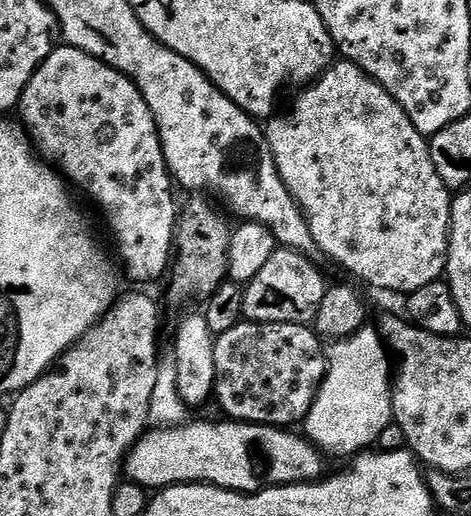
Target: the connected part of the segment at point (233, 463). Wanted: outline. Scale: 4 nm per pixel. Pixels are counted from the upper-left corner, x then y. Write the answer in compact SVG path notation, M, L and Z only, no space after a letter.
M199 420L196 424L182 426L155 426L144 432L138 442L131 447L125 461L126 479L148 490L171 488L175 484L212 484L215 488L227 488L231 492L250 494L262 492L265 488L277 488L284 484L306 484L324 475L324 453L302 435L294 436L294 431L272 428L269 424L241 424L222 422L206 424Z

